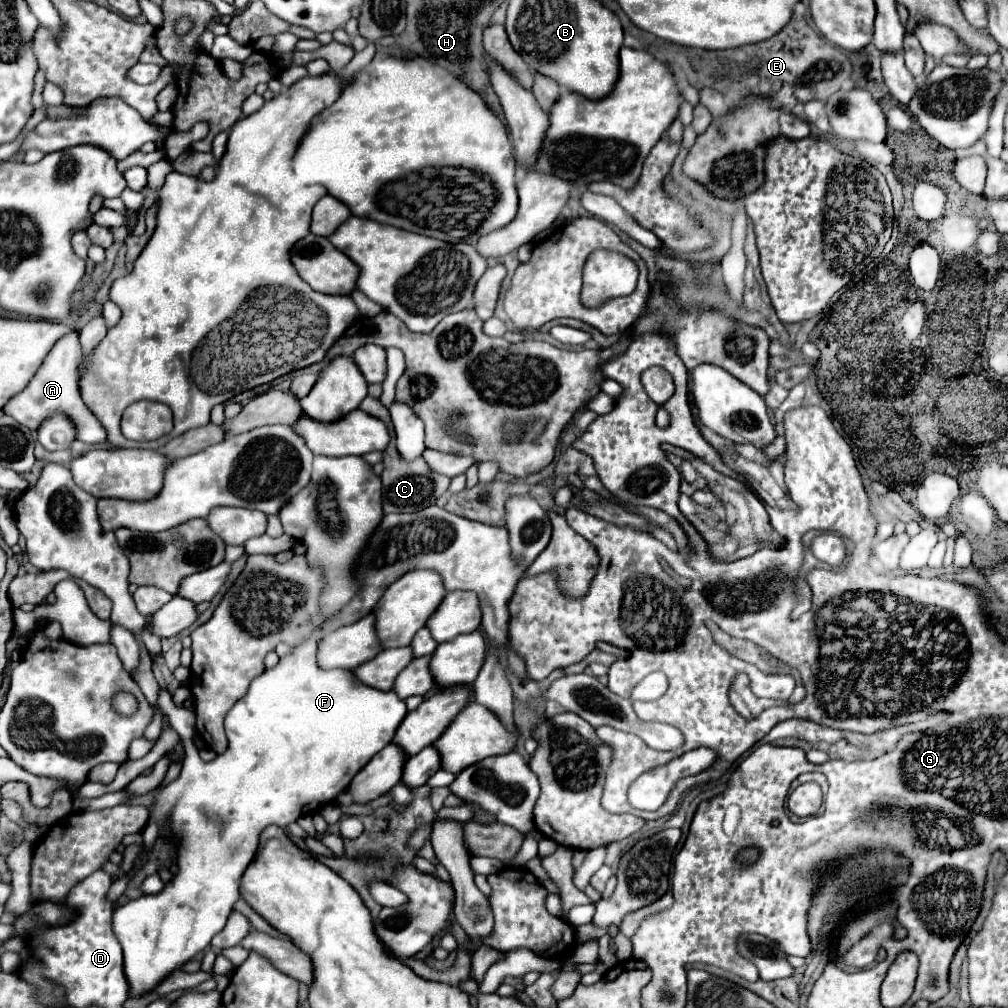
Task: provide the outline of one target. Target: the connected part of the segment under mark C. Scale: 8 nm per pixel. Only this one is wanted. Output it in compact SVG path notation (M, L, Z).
M393 443L385 449L383 463L385 463L385 471L381 479L383 479L383 511L385 513L411 513L411 511L425 509L433 505L447 491L451 483L449 477L431 471L423 457L417 457L415 461L401 459Z

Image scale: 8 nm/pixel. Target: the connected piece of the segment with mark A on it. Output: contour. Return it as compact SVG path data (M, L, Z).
M71 331L67 333L53 349L51 353L47 355L47 359L43 361L41 369L37 371L37 375L31 379L31 383L21 391L17 393L15 397L9 399L9 403L3 407L3 411L11 417L15 417L15 421L19 421L21 425L27 425L29 429L37 431L39 425L61 413L65 415L73 425L75 425L75 431L77 431L77 439L83 441L83 443L105 443L105 429L103 425L97 421L97 417L85 407L81 395L79 395L79 363L81 363L81 345L79 345L79 339L77 339L77 333Z

